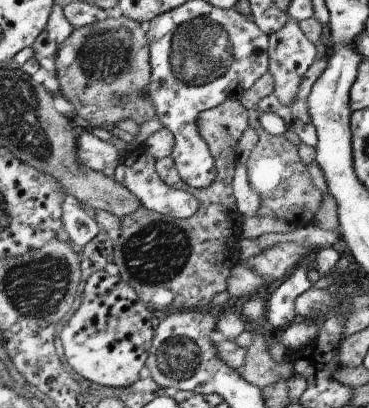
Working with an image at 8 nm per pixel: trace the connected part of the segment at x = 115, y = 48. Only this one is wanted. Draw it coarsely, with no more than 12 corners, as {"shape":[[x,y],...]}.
{"shape":[[145,28],[74,29],[54,60],[72,115],[106,129],[156,116]]}

